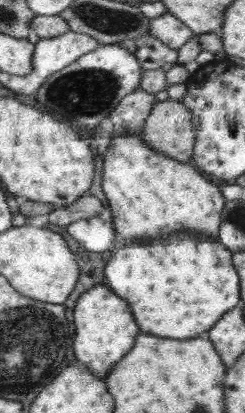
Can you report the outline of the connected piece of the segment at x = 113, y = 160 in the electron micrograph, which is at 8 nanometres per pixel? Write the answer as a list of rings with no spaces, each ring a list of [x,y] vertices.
[[[115,135],[111,138],[103,162],[102,190],[109,201],[115,230],[127,243],[131,241],[147,243],[181,231],[197,232],[215,239],[219,237],[220,223],[223,221],[221,215],[224,206],[227,205],[220,186],[207,181],[195,169],[195,165],[179,162],[161,152],[156,152],[144,142],[143,136],[137,138],[137,135]]]

